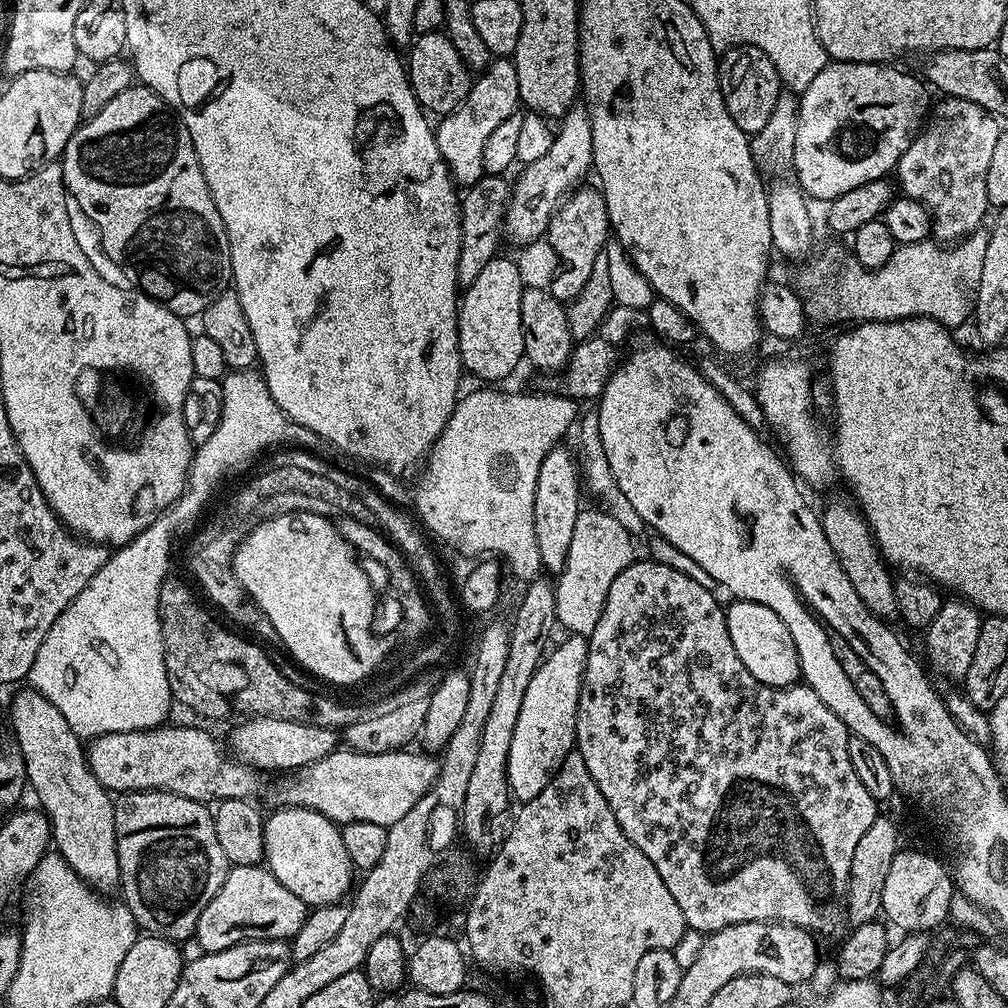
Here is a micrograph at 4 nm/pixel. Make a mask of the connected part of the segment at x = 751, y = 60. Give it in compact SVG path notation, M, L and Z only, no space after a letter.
M740 44L719 57L718 71L722 98L726 102L726 110L730 110L730 118L738 122L738 130L749 134L758 133L769 121L782 89L774 62L770 62L768 55L758 50L758 46Z

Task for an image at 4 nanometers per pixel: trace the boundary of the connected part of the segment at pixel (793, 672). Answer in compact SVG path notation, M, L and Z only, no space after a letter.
M733 599L731 603L732 605L727 605L726 608L730 642L734 642L734 650L738 650L738 658L742 658L742 666L746 666L746 670L750 670L750 674L754 674L754 678L758 678L758 682L766 686L792 687L801 679L800 663L798 662L798 650L794 646L794 638L790 638L790 630L786 630L786 622L782 622L782 618L778 618L778 614L770 610L770 606L762 606L753 600Z

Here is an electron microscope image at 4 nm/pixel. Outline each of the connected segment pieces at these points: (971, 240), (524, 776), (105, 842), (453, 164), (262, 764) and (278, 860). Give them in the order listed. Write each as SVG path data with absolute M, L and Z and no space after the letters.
M981 226L951 246L932 238L897 246L881 268L864 276L864 296L868 296L868 288L876 288L876 316L885 320L925 316L945 326L969 319L970 289L980 281L988 233L989 229Z
M572 634L566 638L558 649L551 649L536 668L514 726L507 759L507 780L509 793L521 803L537 797L575 749L577 710L588 664L588 642L583 635Z
M21 687L19 689L21 692L13 698L12 705L8 708L8 716L12 719L12 732L16 735L13 736L14 742L20 748L22 758L26 762L27 787L31 791L32 788L36 791L37 802L35 803L52 824L52 844L58 855L95 891L108 894L111 888L115 889L120 883L116 853L116 810L113 797L88 769L85 745L83 743L80 745L81 737L72 729L70 722L66 722L66 718L62 718L58 708L35 688L24 687Z
M496 58L488 67L472 81L472 89L466 98L453 112L449 112L435 125L438 150L450 170L452 179L457 185L467 186L478 182L486 173L482 166L482 149L494 129L506 122L510 114L514 114L521 107L518 88L518 73L513 61L508 58Z
M258 716L245 720L248 721L238 725L232 732L231 755L240 763L251 764L253 768L264 774L267 774L268 771L280 771L280 774L284 774L289 770L305 768L307 764L313 764L315 760L326 758L338 748L337 733L331 728L315 728L269 716Z
M281 807L264 820L264 859L268 871L302 902L312 908L339 904L353 891L354 869L346 845L342 843L340 828L322 814L309 808Z

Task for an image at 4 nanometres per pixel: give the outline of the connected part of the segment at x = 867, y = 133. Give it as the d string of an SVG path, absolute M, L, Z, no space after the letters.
M837 60L826 65L822 74L818 74L818 78L814 78L814 82L810 82L810 86L799 93L797 144L793 156L794 180L805 196L813 201L831 202L866 182L885 179L911 146L930 112L929 89L919 75L911 76L900 68L892 67L896 66L888 62L855 64L849 60Z

